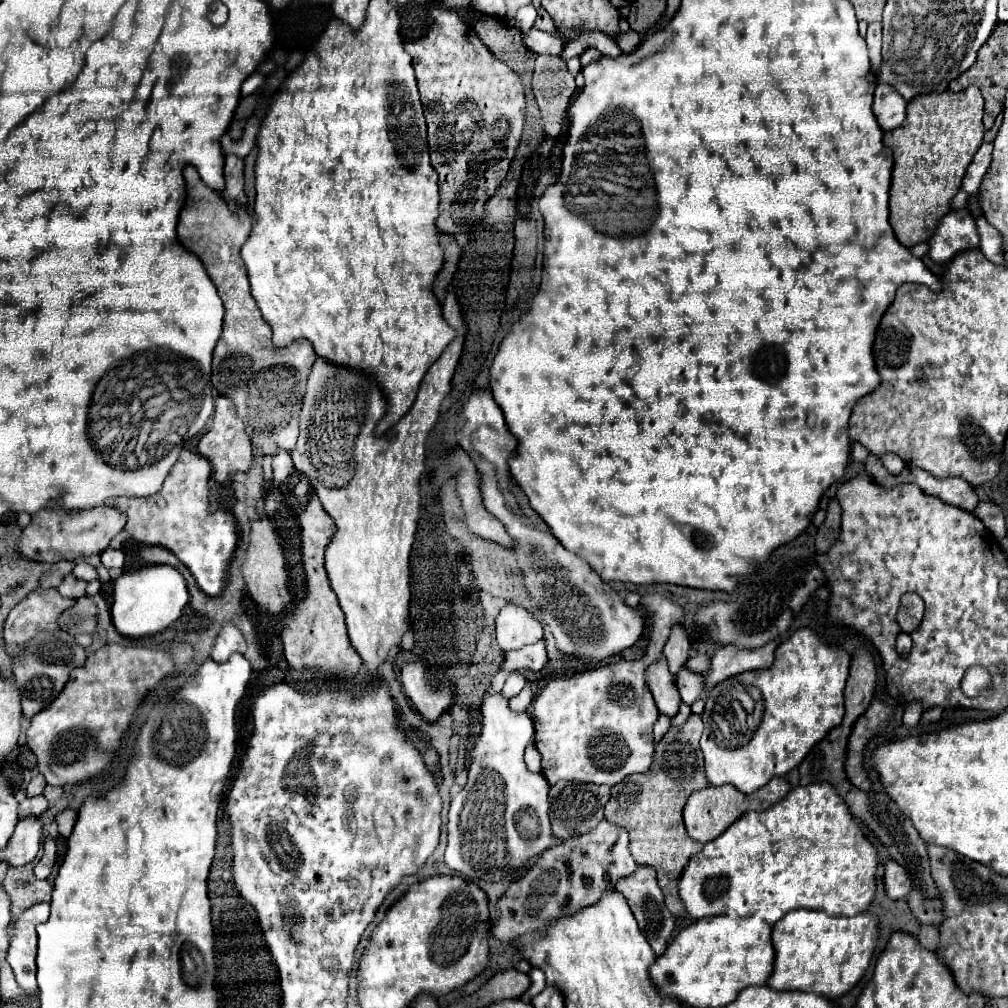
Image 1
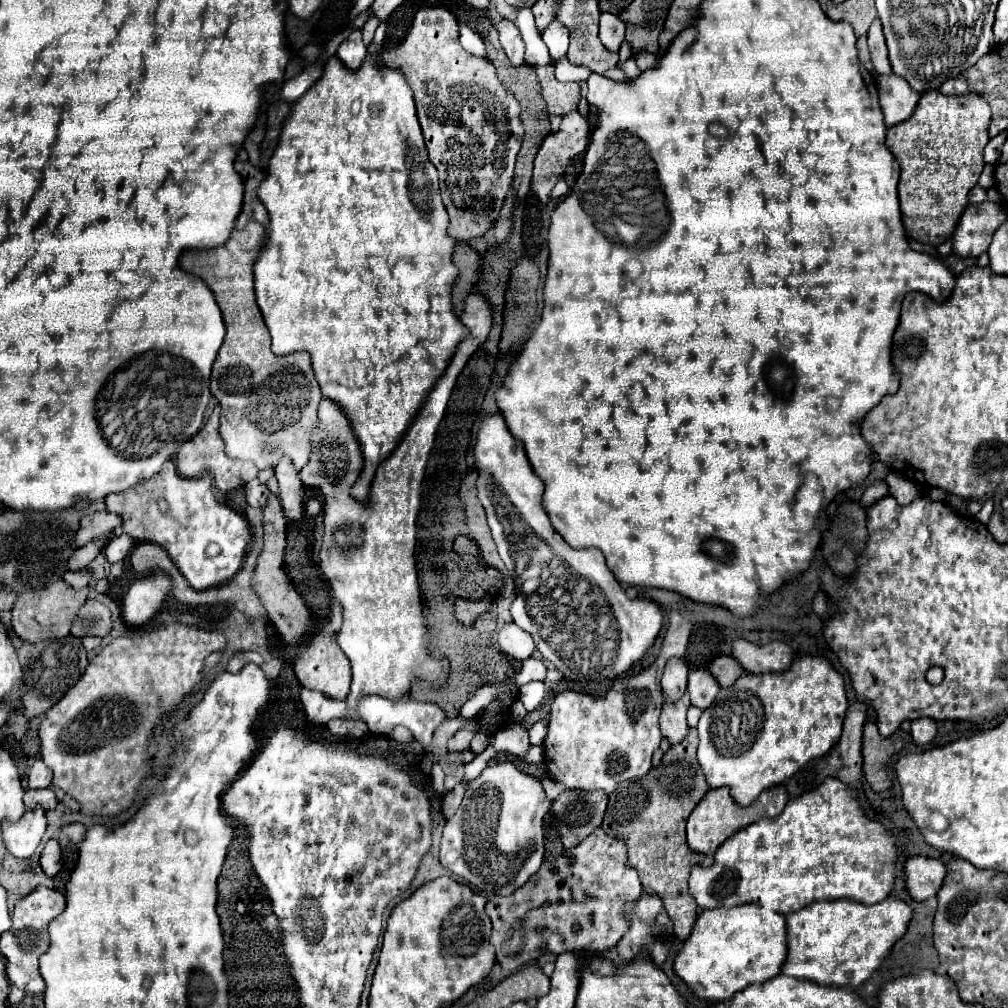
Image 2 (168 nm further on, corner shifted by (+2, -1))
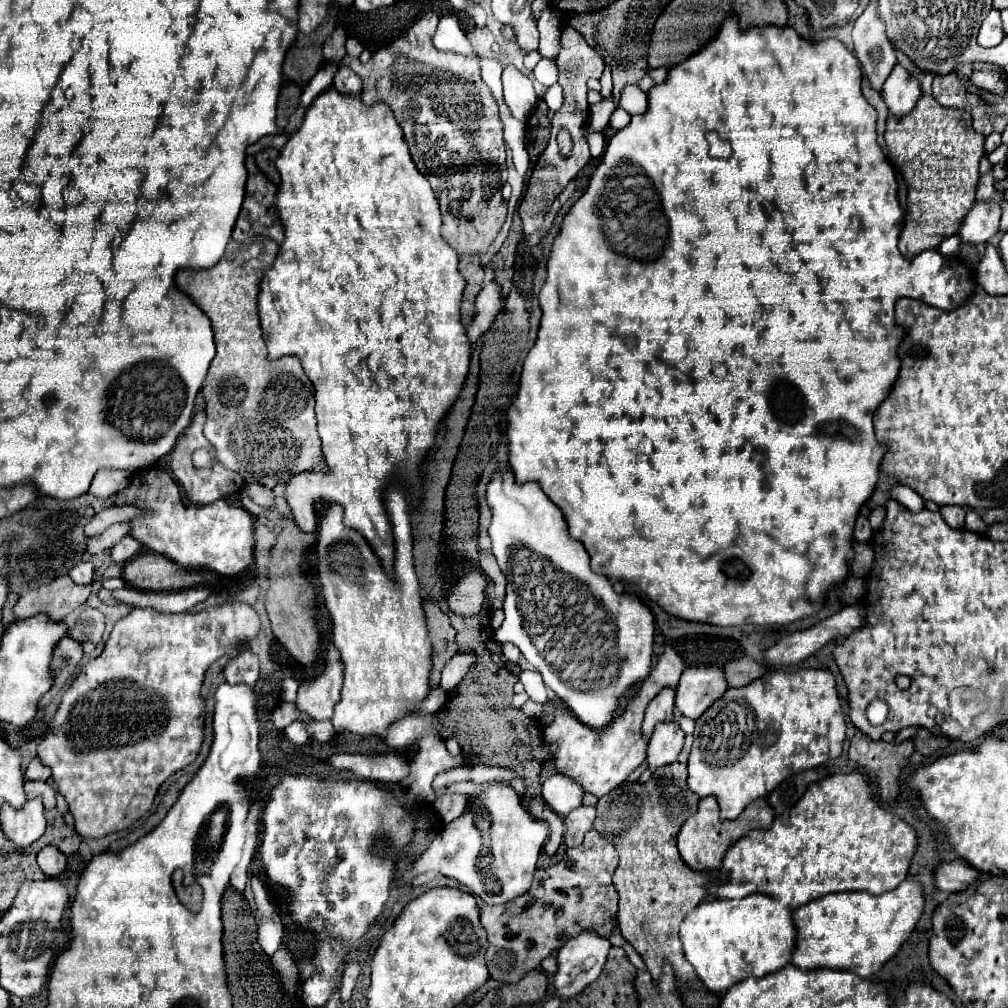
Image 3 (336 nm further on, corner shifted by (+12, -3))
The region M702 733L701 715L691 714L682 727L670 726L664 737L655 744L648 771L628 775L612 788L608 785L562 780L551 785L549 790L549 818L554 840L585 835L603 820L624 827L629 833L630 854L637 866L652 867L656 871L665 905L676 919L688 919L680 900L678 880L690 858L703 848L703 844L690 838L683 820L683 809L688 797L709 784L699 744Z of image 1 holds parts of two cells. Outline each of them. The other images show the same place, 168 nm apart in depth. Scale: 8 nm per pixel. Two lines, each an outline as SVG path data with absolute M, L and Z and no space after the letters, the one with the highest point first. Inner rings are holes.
M691 714L682 727L670 726L664 737L655 744L651 767L642 774L632 774L611 788L611 797L604 809L604 817L608 823L624 827L629 833L629 851L637 866L652 867L657 874L658 886L663 891L666 907L673 917L688 919L683 902L680 900L678 880L686 864L703 848L703 844L690 838L683 820L683 809L688 797L700 789L708 787L705 775L704 760L699 744L703 733L701 715Z
M562 780L551 785L549 790L549 818L553 838L556 841L567 840L571 837L585 835L605 820L604 809L611 797L611 788L608 785L595 785L579 781Z

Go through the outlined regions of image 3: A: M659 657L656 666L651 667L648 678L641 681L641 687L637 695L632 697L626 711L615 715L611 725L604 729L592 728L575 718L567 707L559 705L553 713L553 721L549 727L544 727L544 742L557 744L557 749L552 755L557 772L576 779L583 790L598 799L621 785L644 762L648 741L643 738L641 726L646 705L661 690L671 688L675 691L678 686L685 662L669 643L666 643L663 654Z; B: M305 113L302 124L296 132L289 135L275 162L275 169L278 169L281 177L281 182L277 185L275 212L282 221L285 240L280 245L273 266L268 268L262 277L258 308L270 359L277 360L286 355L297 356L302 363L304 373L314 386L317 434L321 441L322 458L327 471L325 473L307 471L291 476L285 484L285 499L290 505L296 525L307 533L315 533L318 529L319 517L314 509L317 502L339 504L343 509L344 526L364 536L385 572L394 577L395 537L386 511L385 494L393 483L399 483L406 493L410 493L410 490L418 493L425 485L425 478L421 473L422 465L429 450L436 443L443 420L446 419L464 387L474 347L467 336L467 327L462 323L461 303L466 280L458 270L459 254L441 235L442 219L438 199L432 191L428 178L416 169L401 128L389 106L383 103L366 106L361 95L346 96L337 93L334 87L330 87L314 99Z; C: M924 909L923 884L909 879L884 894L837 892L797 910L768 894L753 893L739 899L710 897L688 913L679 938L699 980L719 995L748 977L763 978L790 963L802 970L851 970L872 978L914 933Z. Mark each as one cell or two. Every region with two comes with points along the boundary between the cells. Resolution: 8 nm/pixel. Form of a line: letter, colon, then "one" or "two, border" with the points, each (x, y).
A: one
B: one
C: two, border (793, 910), (792, 921), (795, 928), (795, 943), (791, 962)

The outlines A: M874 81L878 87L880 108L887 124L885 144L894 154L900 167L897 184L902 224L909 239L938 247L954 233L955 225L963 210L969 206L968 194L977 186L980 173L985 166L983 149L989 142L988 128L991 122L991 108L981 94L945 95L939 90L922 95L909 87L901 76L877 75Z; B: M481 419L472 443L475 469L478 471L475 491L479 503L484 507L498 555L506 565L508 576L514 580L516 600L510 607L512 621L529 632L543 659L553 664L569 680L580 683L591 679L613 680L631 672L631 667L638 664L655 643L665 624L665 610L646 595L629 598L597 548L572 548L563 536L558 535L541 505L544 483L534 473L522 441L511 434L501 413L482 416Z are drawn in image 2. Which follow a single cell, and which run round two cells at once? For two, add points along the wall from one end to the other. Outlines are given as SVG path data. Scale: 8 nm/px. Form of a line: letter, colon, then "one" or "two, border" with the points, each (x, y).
A: two, border (921, 95), (908, 117), (899, 123), (887, 127)
B: one

